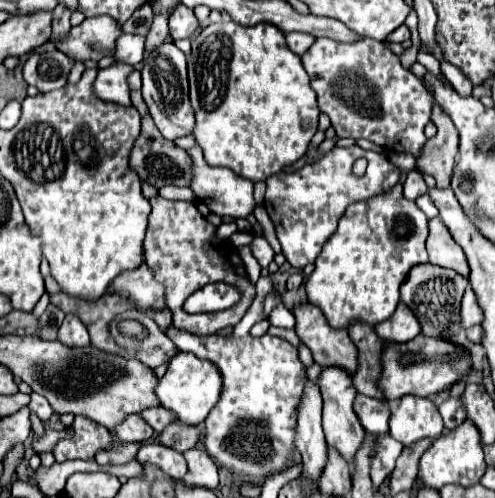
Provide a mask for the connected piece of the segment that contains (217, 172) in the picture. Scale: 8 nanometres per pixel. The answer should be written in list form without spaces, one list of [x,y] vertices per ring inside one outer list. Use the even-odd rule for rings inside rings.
[[[194,146],[192,150],[188,150],[188,154],[192,156],[192,162],[194,162],[194,178],[192,178],[190,188],[196,192],[198,200],[210,208],[210,212],[214,212],[218,216],[232,216],[232,218],[246,218],[254,212],[254,206],[256,206],[256,202],[252,198],[254,184],[250,180],[244,180],[242,176],[228,172],[228,168],[208,166],[202,156],[200,146]]]

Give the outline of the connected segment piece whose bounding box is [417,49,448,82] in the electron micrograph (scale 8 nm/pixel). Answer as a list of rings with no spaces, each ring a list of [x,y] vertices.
[[[419,49],[418,55],[417,55],[417,62],[419,62],[423,66],[425,66],[425,68],[429,72],[433,73],[439,79],[442,79],[442,80],[448,82],[441,73],[440,63],[432,55],[429,55],[428,53]]]

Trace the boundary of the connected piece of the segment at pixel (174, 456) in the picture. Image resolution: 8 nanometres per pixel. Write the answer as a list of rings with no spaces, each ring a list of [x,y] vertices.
[[[144,444],[136,456],[138,462],[152,462],[156,464],[158,468],[162,468],[168,476],[172,476],[174,480],[180,480],[184,478],[184,474],[188,472],[188,466],[186,466],[186,460],[180,452],[168,448],[168,446],[162,446],[162,444]]]

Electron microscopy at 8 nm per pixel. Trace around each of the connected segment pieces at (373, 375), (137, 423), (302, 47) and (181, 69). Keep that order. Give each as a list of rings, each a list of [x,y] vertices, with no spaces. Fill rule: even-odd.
[[[360,320],[350,324],[348,334],[358,350],[358,368],[354,376],[356,390],[372,398],[384,398],[380,390],[376,388],[378,376],[380,376],[380,352],[384,342],[376,336],[370,324],[364,324]]]
[[[132,414],[124,420],[120,428],[116,428],[116,434],[120,434],[120,440],[124,442],[146,442],[152,438],[154,430],[146,424],[146,420],[138,414]]]
[[[289,32],[285,34],[287,46],[290,46],[294,53],[304,54],[312,44],[315,42],[315,38],[304,32]]]
[[[164,42],[158,50],[150,54],[142,68],[142,96],[154,118],[158,130],[166,140],[176,140],[180,136],[190,136],[194,132],[194,110],[188,98],[188,76],[186,76],[186,56],[176,44]]]

